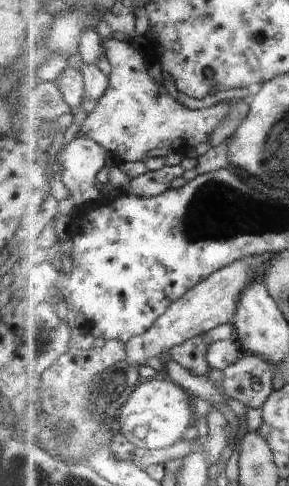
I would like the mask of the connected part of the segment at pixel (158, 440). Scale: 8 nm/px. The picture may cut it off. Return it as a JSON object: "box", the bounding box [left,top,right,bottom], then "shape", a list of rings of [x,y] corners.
{"box":[117,378,195,450],"shape":[[[152,378],[143,380],[131,394],[129,402],[125,404],[123,415],[117,421],[117,426],[136,447],[156,450],[182,442],[193,424],[193,418],[195,414],[187,390],[170,378],[166,380]]]}

